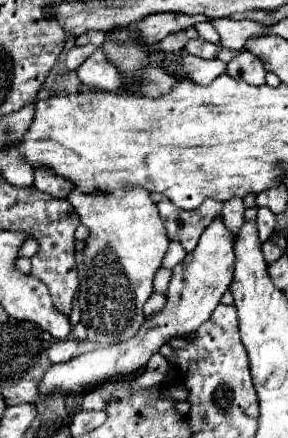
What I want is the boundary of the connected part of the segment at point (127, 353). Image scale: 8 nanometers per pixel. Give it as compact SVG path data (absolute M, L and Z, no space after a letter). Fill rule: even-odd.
M217 216L201 234L199 244L193 252L189 252L181 264L173 268L173 276L167 290L167 304L161 312L143 322L141 330L119 344L111 344L105 348L97 348L93 352L81 354L69 362L53 364L45 378L39 382L43 392L79 392L79 388L93 388L105 380L121 380L125 376L133 376L139 368L147 364L151 354L155 354L169 338L181 338L195 332L205 320L209 320L215 306L221 302L221 296L229 290L233 280L235 266L235 246L233 234L225 228L223 218Z

